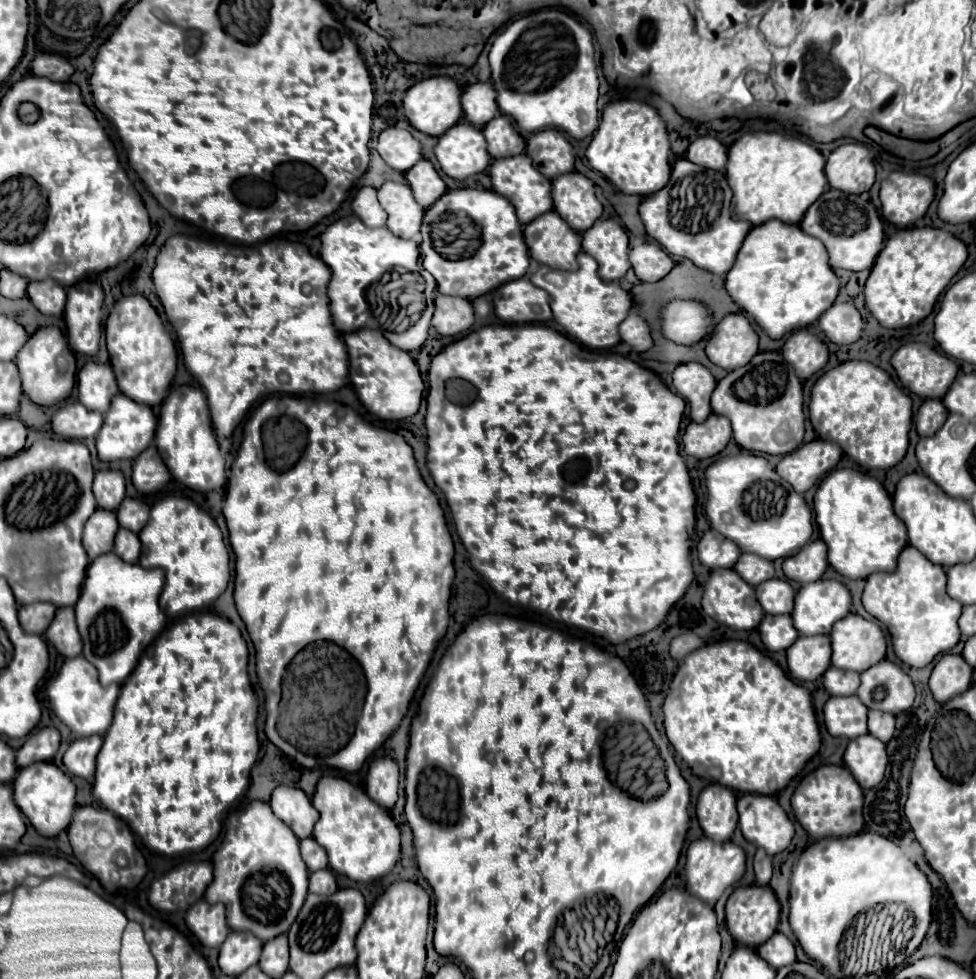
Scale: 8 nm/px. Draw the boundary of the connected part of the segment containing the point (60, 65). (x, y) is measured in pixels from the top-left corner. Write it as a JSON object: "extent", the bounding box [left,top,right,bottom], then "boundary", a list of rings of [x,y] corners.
{"extent":[32,53,74,81],"boundary":[[[38,53],[36,59],[32,61],[32,73],[36,77],[46,77],[52,81],[70,81],[74,67],[60,55]]]}

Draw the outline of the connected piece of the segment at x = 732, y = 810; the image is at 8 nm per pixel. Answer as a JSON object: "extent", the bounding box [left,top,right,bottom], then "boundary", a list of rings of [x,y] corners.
{"extent":[696,783,738,843],"boundary":[[[718,783],[708,785],[698,797],[696,817],[708,839],[716,843],[730,841],[738,823],[734,791]]]}

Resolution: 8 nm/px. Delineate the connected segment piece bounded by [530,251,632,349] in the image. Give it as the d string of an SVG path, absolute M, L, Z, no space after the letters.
M588 253L578 255L580 269L574 273L552 271L548 267L538 267L532 275L532 283L542 287L550 295L550 307L554 319L564 327L570 339L582 343L590 349L610 349L620 343L618 325L628 317L632 307L632 297L620 287L620 283L606 283L596 271L596 261Z

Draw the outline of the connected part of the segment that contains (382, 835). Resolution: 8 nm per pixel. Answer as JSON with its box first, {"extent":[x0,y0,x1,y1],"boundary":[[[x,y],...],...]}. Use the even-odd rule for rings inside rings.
{"extent":[314,777,400,883],"boundary":[[[322,777],[314,799],[320,819],[314,827],[314,839],[326,847],[330,869],[346,875],[356,883],[374,881],[384,877],[400,857],[400,829],[388,811],[382,811],[360,787],[338,777]]]}

